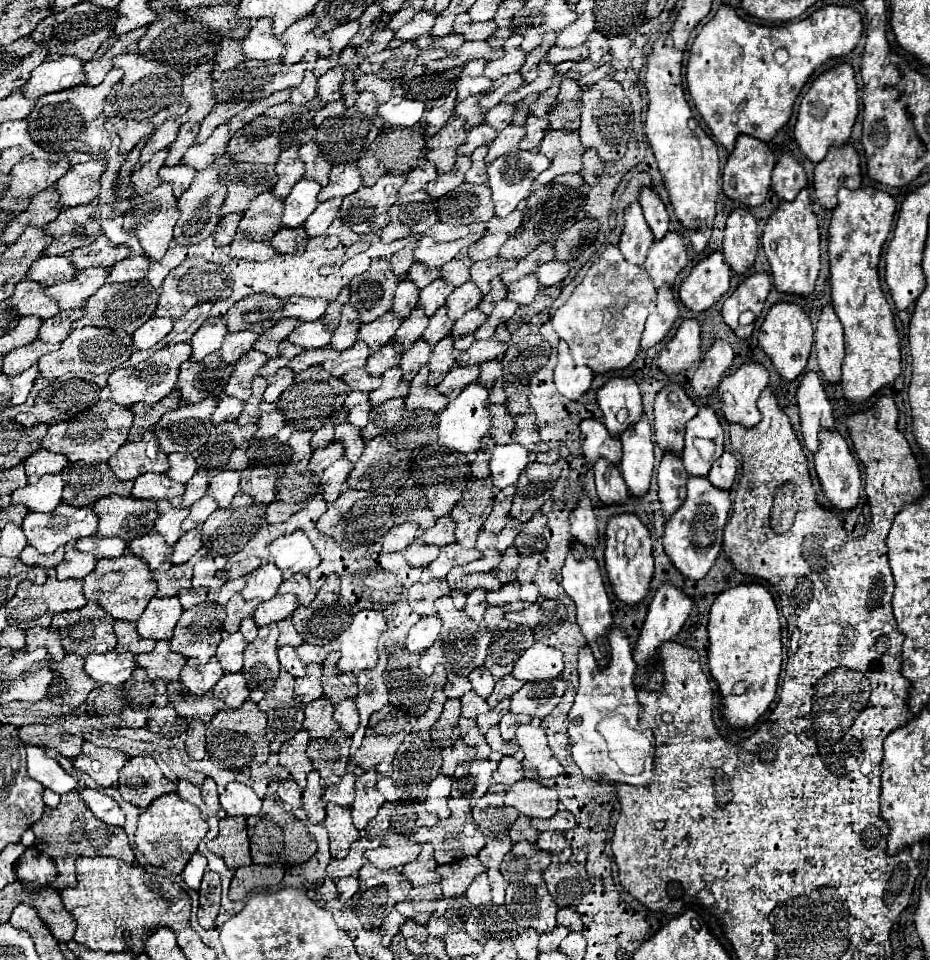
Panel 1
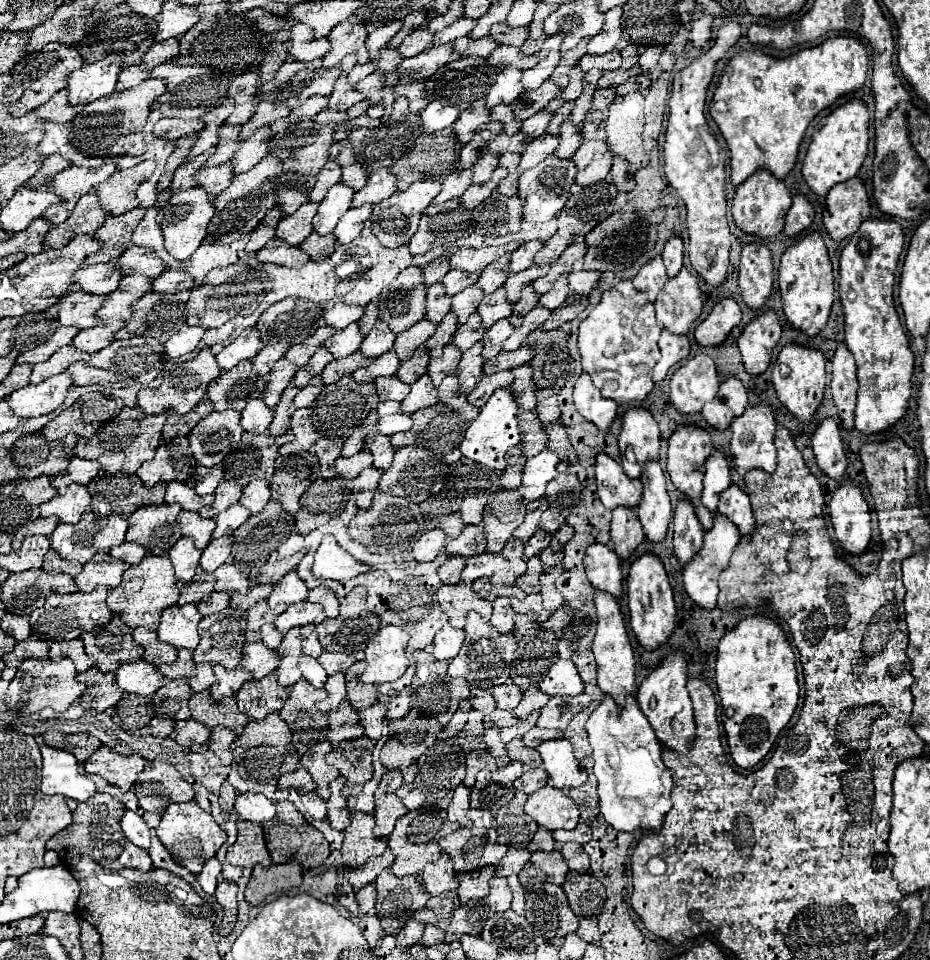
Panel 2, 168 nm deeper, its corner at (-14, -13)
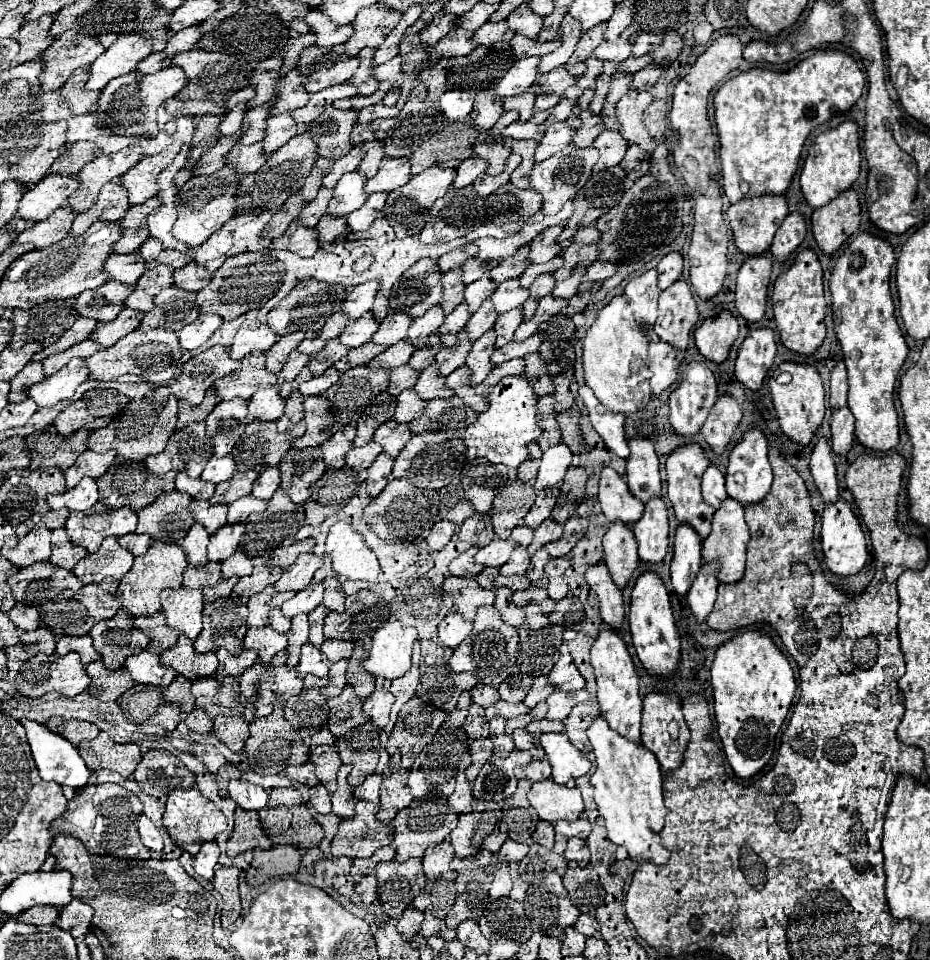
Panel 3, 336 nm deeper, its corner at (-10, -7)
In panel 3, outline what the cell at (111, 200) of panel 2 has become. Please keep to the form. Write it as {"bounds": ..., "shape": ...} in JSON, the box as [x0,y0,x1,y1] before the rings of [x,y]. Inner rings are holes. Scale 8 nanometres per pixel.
{"bounds":[117,140,181,206],"shape":[[[177,140],[163,152],[139,160],[131,170],[127,170],[127,174],[123,174],[123,178],[117,178],[125,186],[131,206],[141,204],[147,198],[157,194],[157,174],[173,162],[179,148],[181,148],[181,142]]]}

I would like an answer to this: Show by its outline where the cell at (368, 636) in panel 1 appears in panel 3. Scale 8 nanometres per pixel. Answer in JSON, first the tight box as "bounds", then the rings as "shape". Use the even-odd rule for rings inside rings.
{"bounds":[365,622,417,678],"shape":[[[385,622],[375,630],[371,638],[369,656],[365,658],[365,670],[381,678],[399,678],[411,666],[411,650],[417,640],[417,630],[407,626],[389,626]]]}

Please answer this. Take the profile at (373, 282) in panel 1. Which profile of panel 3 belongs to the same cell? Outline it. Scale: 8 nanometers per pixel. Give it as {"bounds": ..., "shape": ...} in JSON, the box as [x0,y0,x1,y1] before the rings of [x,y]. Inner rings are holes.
{"bounds":[389,260,441,318],"shape":[[[417,260],[399,280],[395,292],[389,296],[393,312],[403,312],[409,318],[423,316],[441,300],[441,274],[435,260]]]}

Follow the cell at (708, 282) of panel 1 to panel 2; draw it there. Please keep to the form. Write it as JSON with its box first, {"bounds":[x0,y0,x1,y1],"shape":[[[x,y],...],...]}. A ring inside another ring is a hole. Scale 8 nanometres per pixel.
{"bounds":[695,300,741,346],"shape":[[[721,300],[711,314],[695,328],[695,340],[699,346],[719,346],[731,334],[733,328],[739,326],[741,310],[735,300]]]}

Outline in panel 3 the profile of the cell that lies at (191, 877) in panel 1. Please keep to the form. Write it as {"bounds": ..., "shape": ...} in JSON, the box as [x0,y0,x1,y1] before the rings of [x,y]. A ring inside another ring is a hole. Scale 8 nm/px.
{"bounds":[193,842,219,880],"shape":[[[205,842],[199,850],[199,854],[193,858],[193,868],[195,872],[205,878],[205,880],[213,880],[215,868],[219,864],[219,846],[215,842]]]}

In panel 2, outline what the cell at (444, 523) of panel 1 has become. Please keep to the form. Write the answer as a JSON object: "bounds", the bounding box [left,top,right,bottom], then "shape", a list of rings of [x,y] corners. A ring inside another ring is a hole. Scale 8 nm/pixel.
{"bounds":[447,526,487,556],"shape":[[[467,526],[457,538],[453,538],[449,544],[447,544],[447,552],[451,556],[477,556],[477,554],[483,554],[485,552],[485,546],[487,540],[485,540],[485,534],[483,534],[483,526]]]}

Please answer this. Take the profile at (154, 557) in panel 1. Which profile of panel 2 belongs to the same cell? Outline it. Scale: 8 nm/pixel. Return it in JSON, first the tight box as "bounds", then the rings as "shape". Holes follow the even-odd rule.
{"bounds":[167,538,201,582],"shape":[[[181,538],[173,548],[171,552],[167,554],[169,560],[173,562],[175,566],[175,576],[183,582],[191,580],[195,576],[195,570],[199,566],[199,558],[201,558],[201,550],[195,548],[193,540],[191,538]]]}

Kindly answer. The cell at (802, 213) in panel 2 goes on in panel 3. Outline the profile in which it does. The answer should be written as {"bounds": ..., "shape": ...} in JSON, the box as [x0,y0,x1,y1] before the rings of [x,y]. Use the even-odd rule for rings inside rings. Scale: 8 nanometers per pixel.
{"bounds":[771,212,807,262],"shape":[[[801,212],[787,214],[787,218],[783,220],[783,224],[779,226],[779,230],[773,238],[773,244],[771,244],[773,256],[779,262],[785,260],[801,244],[801,240],[805,238],[805,232],[807,232],[807,228],[805,228],[803,214]]]}

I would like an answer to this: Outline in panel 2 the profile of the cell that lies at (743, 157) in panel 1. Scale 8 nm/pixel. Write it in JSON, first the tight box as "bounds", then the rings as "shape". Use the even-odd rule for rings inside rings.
{"bounds":[731,170,791,238],"shape":[[[759,170],[749,180],[745,180],[745,184],[737,186],[731,214],[737,228],[741,228],[745,234],[753,234],[757,238],[771,238],[783,230],[785,226],[783,216],[789,208],[791,208],[791,192],[787,190],[787,186],[781,180],[777,180],[771,172]]]}

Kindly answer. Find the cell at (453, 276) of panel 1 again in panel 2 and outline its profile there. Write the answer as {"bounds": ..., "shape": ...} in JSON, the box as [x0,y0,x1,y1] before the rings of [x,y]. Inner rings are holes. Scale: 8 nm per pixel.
{"bounds":[477,254,511,294],"shape":[[[505,254],[503,258],[499,258],[495,264],[489,264],[489,266],[481,272],[477,284],[483,288],[485,294],[491,294],[491,292],[495,292],[497,288],[501,288],[501,286],[505,284],[505,280],[507,280],[509,274],[511,274],[509,262],[511,262],[511,254]]]}

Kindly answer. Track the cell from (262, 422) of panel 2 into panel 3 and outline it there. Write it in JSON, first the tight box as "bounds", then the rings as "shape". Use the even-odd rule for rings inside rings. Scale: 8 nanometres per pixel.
{"bounds":[249,386,285,422],"shape":[[[279,386],[257,390],[249,400],[249,418],[275,422],[283,414],[283,406],[285,402],[279,396]]]}

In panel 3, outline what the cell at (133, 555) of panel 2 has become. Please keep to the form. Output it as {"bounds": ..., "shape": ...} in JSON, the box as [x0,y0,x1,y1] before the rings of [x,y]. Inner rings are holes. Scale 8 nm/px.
{"bounds":[117,534,153,556],"shape":[[[127,534],[127,536],[117,538],[117,542],[119,542],[123,548],[131,550],[133,556],[141,556],[141,554],[147,552],[147,548],[151,546],[153,540],[151,540],[149,534]]]}

